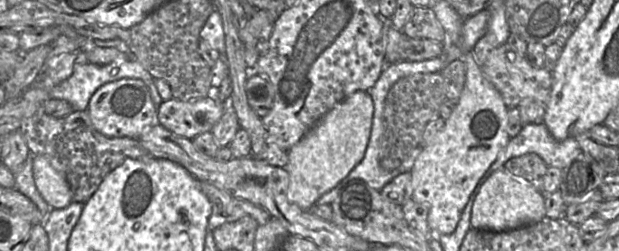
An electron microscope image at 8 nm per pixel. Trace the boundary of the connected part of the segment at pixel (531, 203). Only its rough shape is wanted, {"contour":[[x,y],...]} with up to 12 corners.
{"contour":[[501,168],[482,185],[471,228],[504,232],[540,222],[545,197]]}

